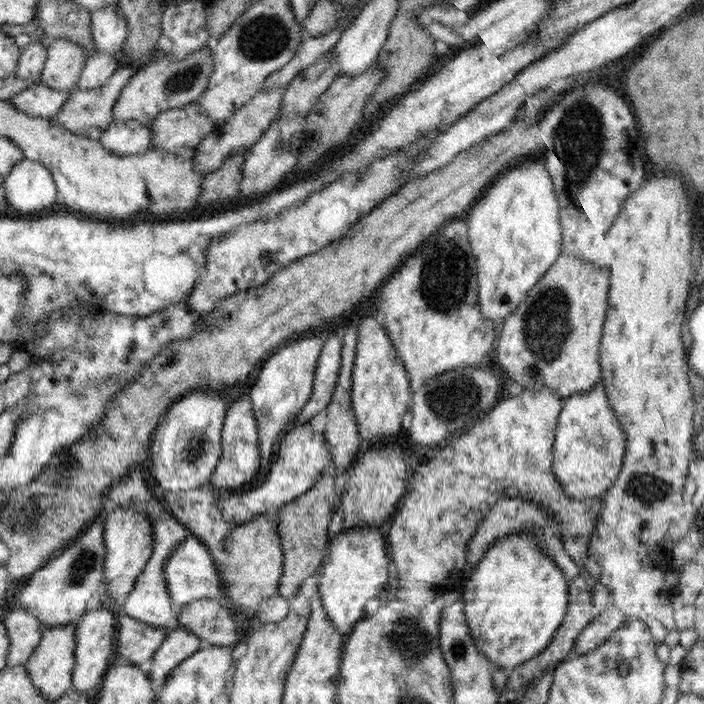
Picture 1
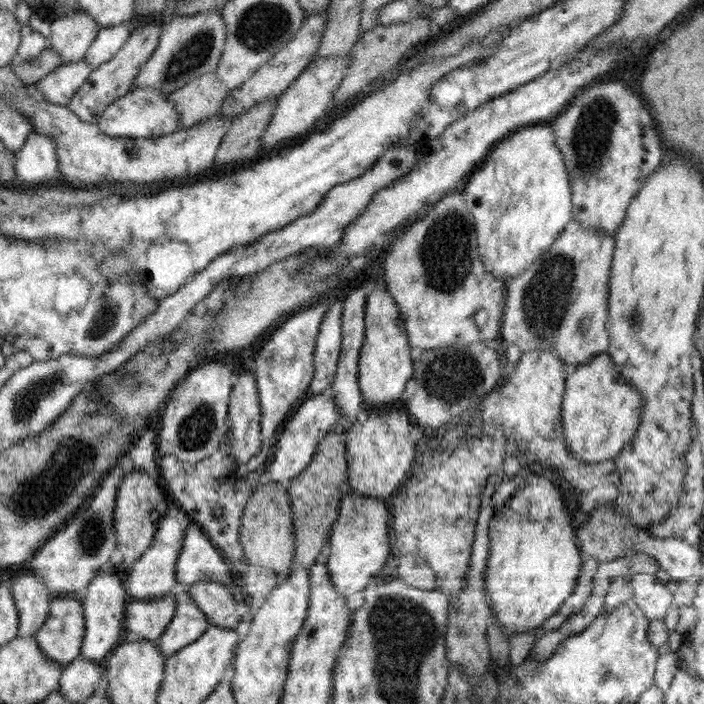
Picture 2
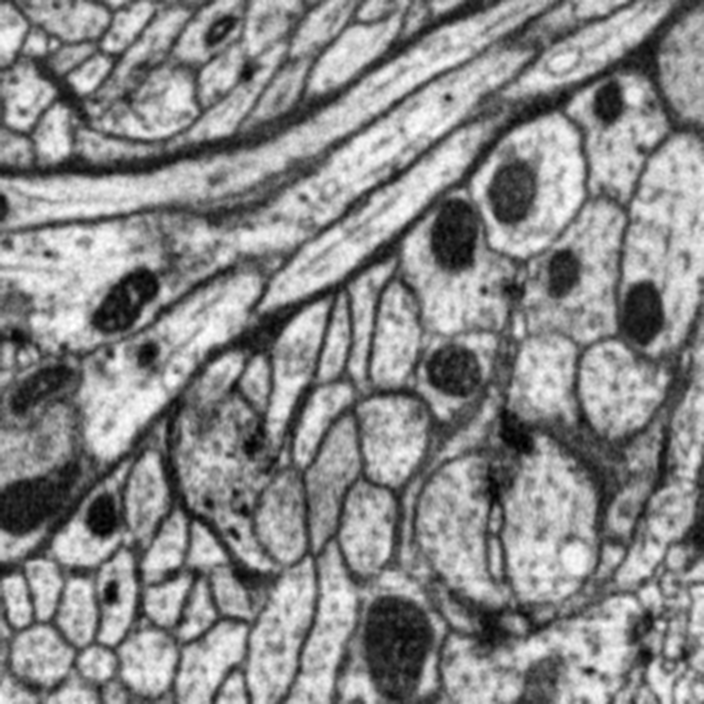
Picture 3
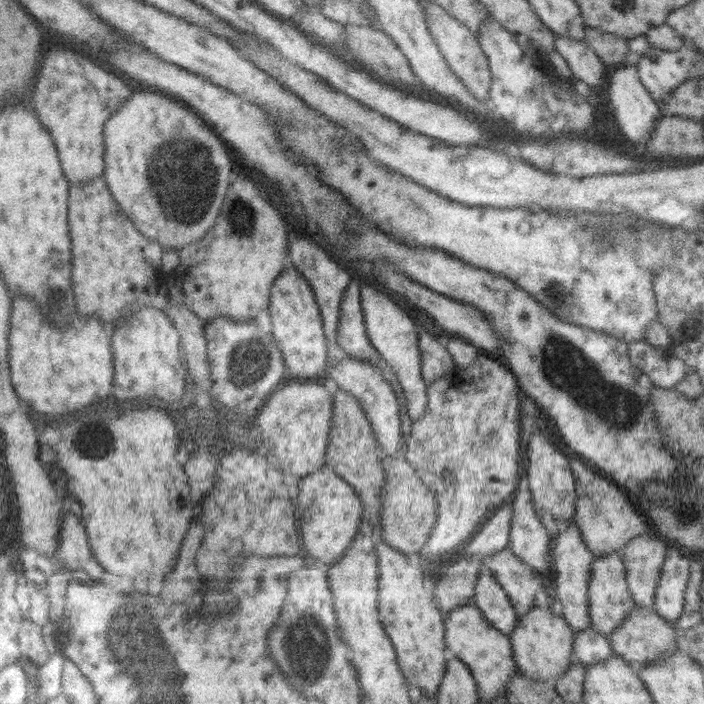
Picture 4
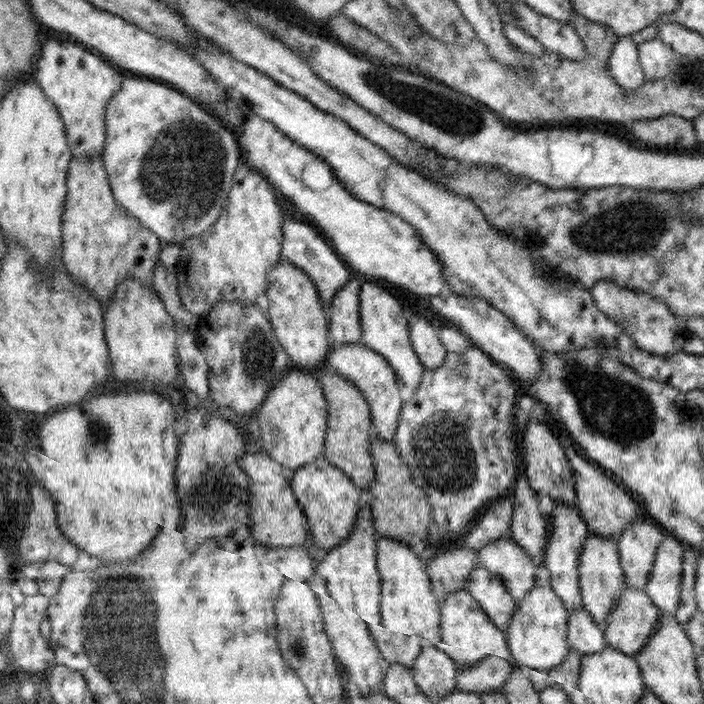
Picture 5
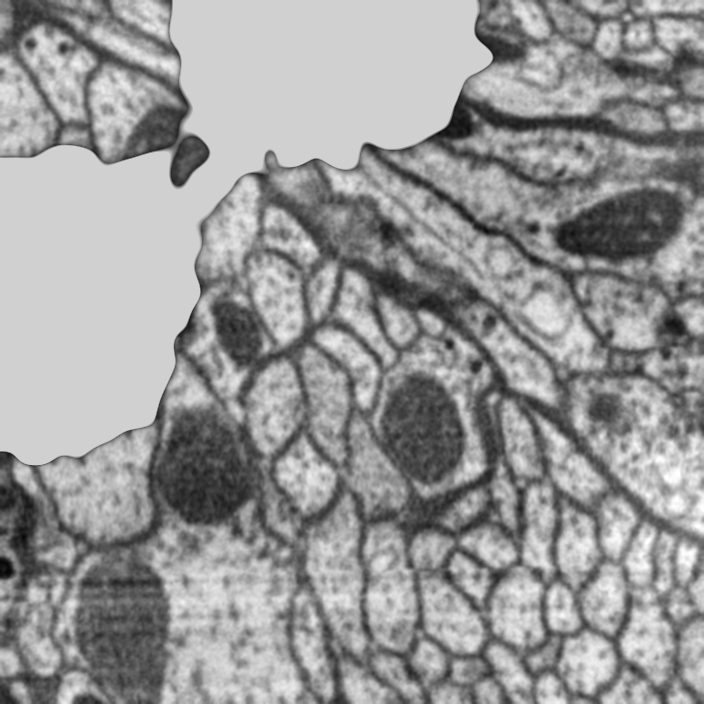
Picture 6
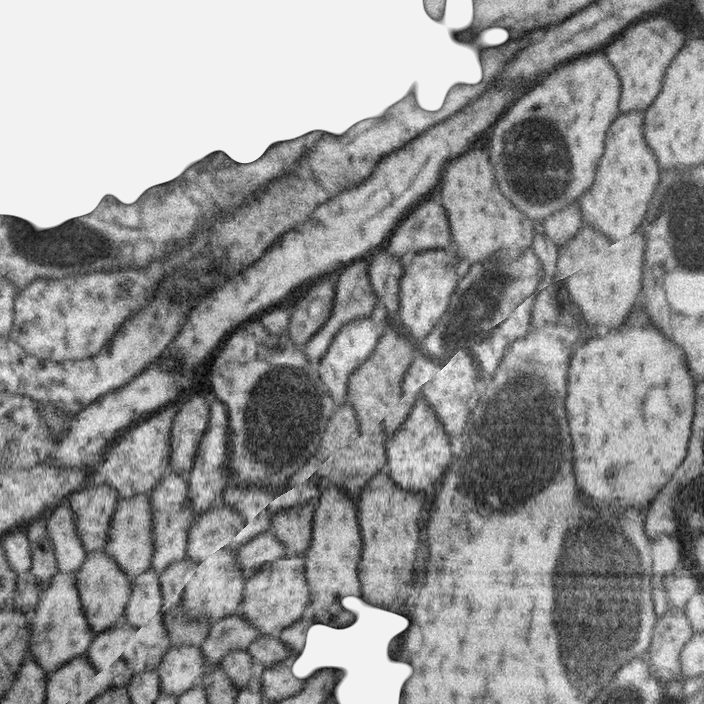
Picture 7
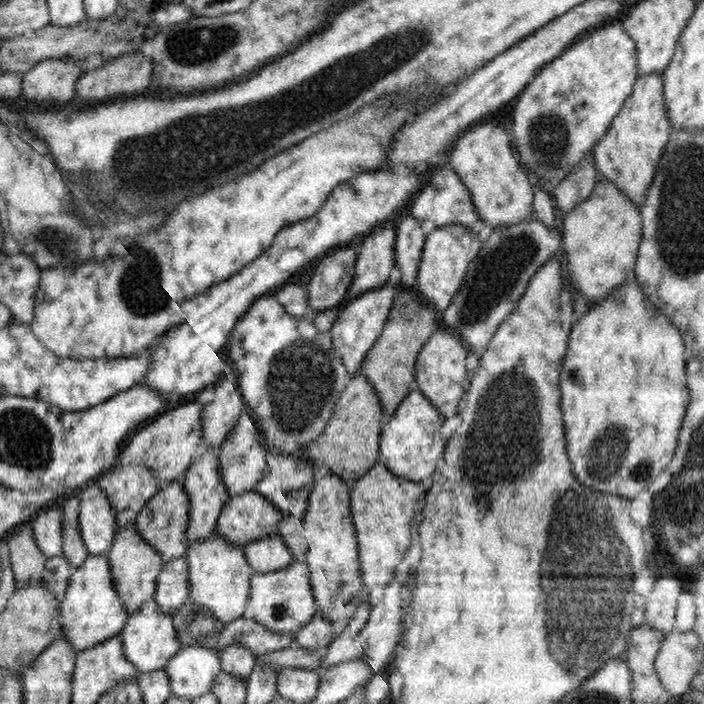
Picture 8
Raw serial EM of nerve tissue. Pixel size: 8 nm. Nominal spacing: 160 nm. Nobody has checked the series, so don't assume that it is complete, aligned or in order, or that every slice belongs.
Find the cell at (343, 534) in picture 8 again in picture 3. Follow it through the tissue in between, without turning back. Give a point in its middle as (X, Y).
(275, 641)

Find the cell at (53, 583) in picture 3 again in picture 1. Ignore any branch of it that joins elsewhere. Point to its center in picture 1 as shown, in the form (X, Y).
(25, 632)

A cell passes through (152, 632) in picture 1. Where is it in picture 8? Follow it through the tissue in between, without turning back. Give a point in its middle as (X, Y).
(248, 517)

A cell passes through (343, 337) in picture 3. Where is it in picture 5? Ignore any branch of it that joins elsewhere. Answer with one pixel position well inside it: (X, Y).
(345, 329)

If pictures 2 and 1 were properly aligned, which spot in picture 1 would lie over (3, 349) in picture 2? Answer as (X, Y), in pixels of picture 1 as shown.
(9, 361)

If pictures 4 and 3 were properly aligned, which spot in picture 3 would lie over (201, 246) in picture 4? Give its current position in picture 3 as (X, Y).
(502, 246)

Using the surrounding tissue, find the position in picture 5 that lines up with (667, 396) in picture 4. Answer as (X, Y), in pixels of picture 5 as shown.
(676, 400)

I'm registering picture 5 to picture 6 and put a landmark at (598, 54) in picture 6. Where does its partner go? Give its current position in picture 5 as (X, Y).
(607, 58)

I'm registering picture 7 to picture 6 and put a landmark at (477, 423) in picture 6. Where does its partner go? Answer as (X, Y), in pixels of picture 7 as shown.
(215, 432)

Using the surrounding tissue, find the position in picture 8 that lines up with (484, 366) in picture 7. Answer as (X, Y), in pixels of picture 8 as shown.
(468, 367)

